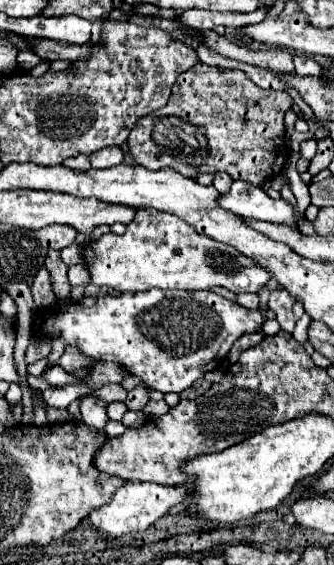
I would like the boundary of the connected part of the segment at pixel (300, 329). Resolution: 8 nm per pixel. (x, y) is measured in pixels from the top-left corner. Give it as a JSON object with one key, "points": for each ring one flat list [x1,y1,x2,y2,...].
{"points":[[303,315,299,319,299,323,295,325,295,331,293,331,293,337,299,341,299,343,305,343,307,341,307,325,311,323,311,317,309,315]]}

